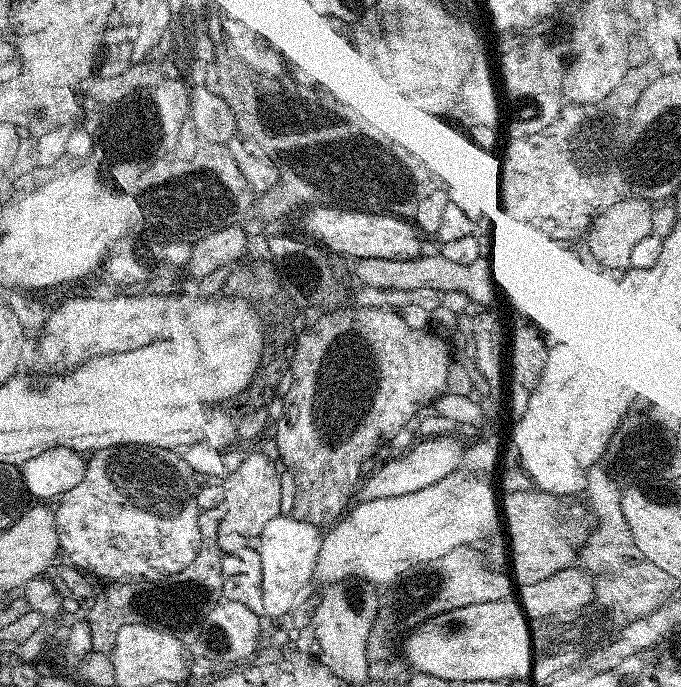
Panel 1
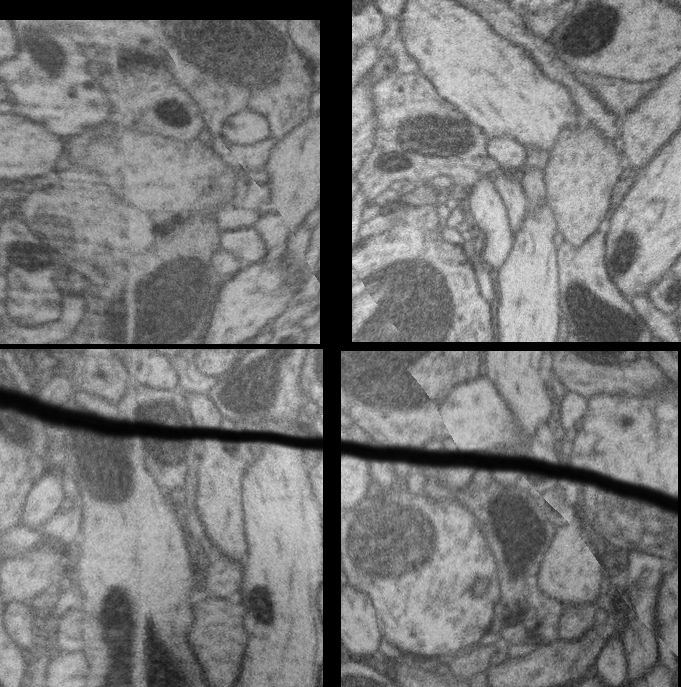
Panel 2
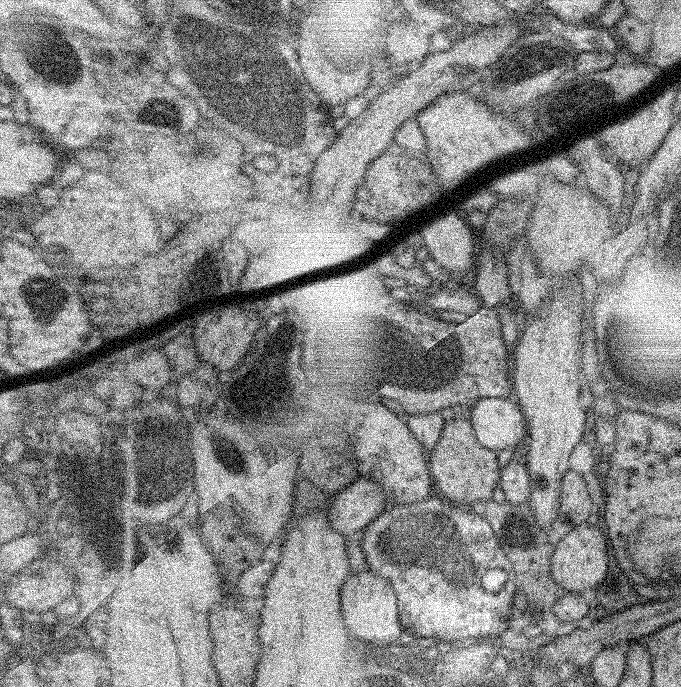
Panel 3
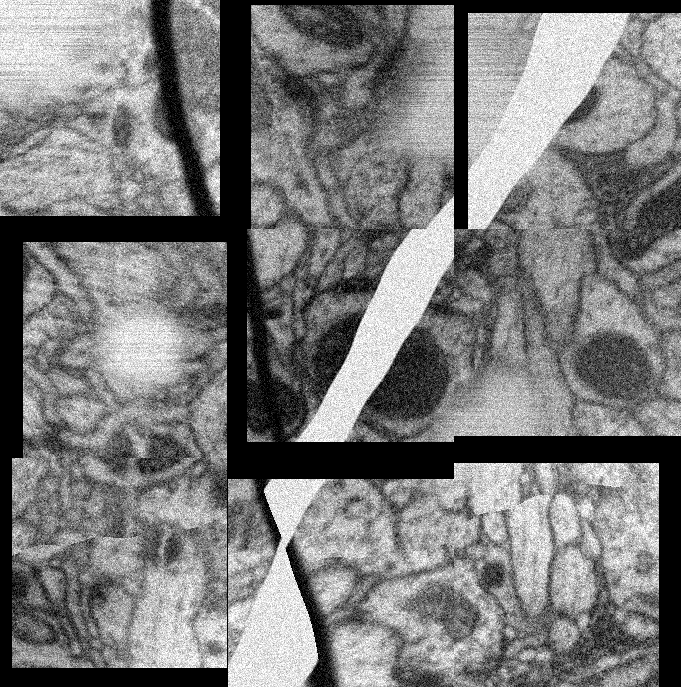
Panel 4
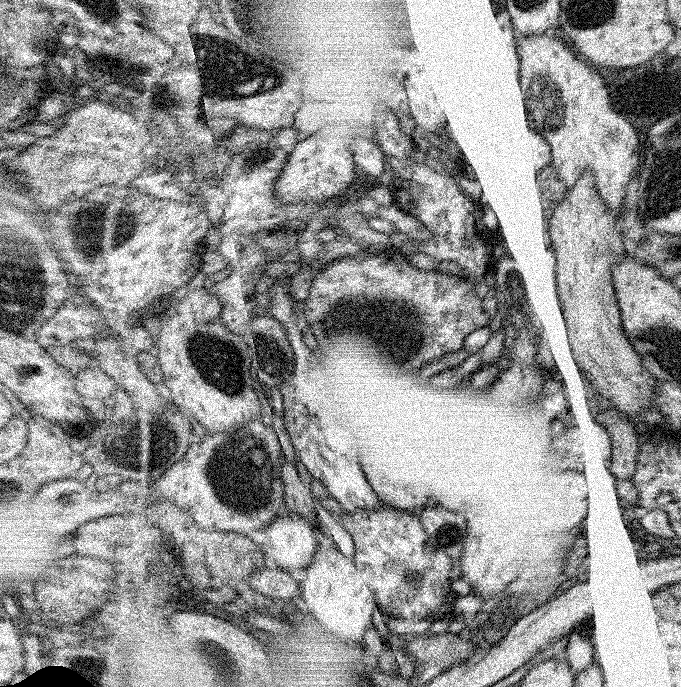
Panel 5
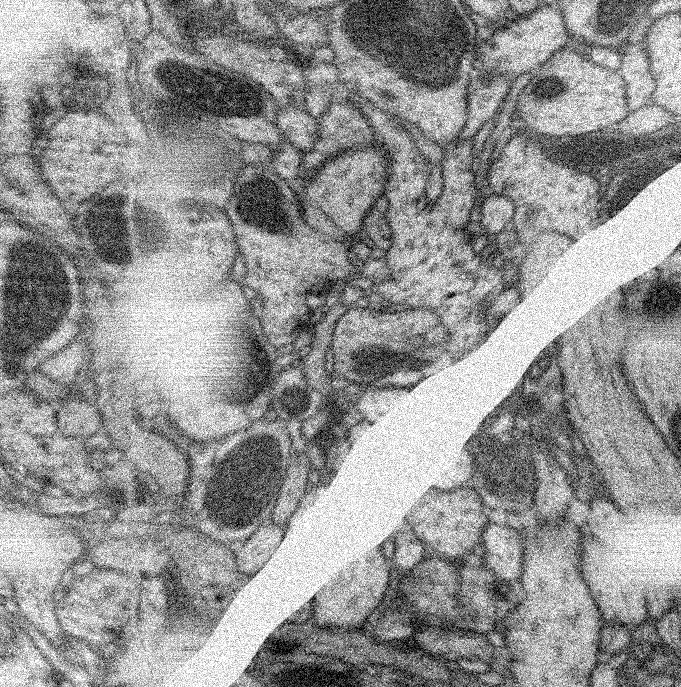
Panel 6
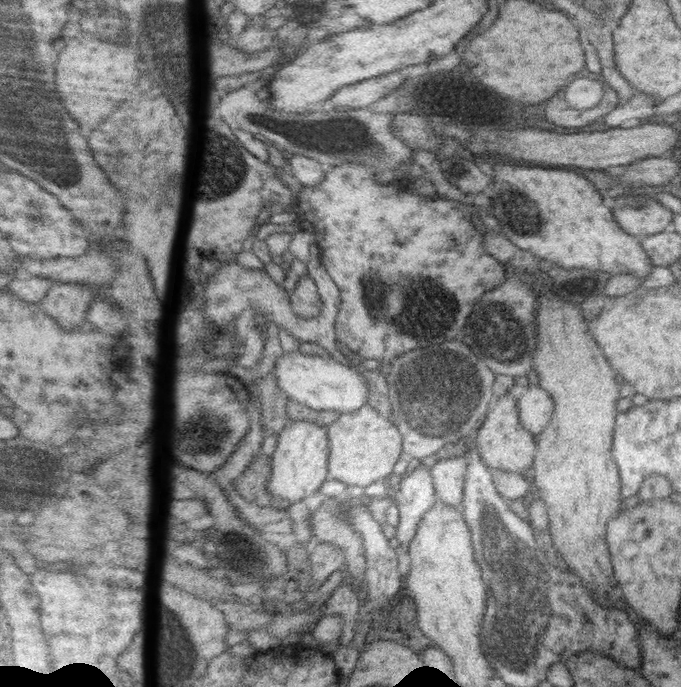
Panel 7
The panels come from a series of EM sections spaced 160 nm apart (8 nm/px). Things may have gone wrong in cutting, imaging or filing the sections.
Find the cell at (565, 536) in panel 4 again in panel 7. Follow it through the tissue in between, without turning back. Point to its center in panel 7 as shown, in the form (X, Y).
(536, 407)

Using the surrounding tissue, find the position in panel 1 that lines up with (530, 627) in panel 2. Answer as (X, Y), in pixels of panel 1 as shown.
(101, 623)

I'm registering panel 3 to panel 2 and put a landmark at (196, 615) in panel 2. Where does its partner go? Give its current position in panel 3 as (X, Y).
(209, 622)

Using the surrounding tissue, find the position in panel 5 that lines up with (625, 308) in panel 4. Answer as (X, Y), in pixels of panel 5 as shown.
(653, 279)

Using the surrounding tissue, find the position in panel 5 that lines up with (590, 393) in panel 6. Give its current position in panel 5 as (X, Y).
(588, 333)

